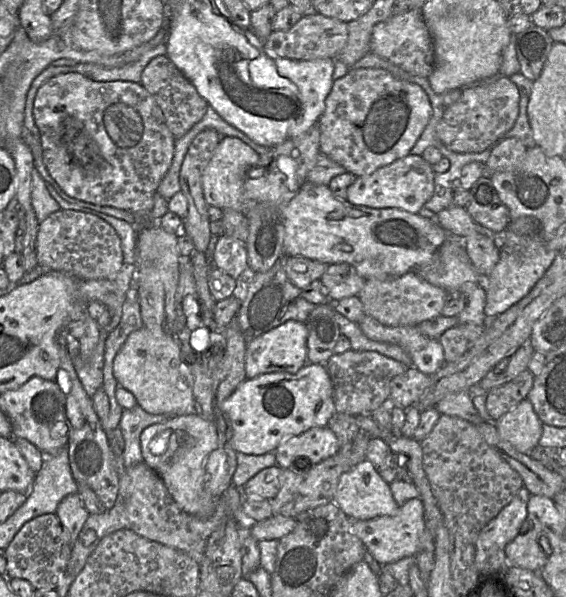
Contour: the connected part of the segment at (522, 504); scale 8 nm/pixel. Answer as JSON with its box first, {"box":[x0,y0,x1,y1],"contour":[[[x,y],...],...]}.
{"box":[475,486,531,572],"contour":[[[523,486],[511,502],[480,531],[475,544],[478,572],[513,566],[505,556],[505,547],[516,537],[526,519],[530,496],[531,493]]]}

